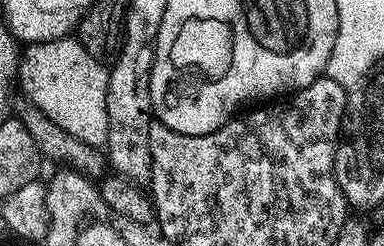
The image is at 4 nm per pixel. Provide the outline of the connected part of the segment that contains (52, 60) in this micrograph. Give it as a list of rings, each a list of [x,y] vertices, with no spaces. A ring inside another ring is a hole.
[[[66,36],[50,42],[35,42],[24,47],[19,58],[20,89],[63,132],[101,148],[107,140],[107,84],[109,70],[98,55],[87,52],[76,37]]]

